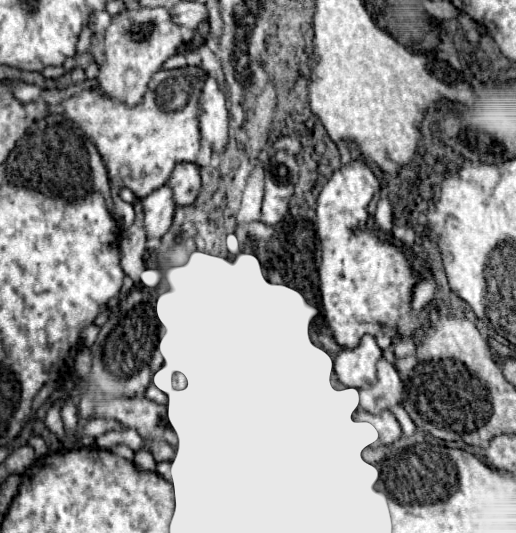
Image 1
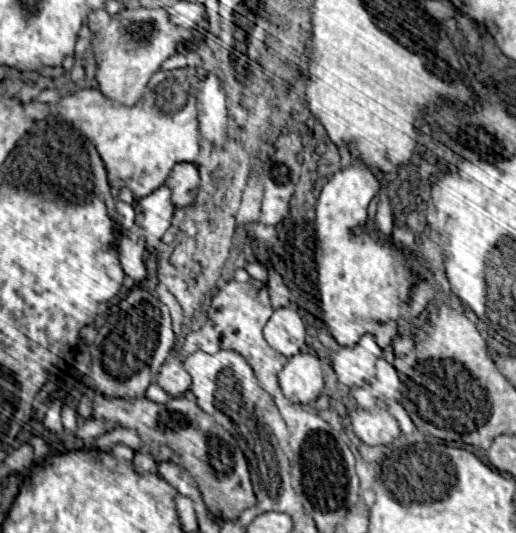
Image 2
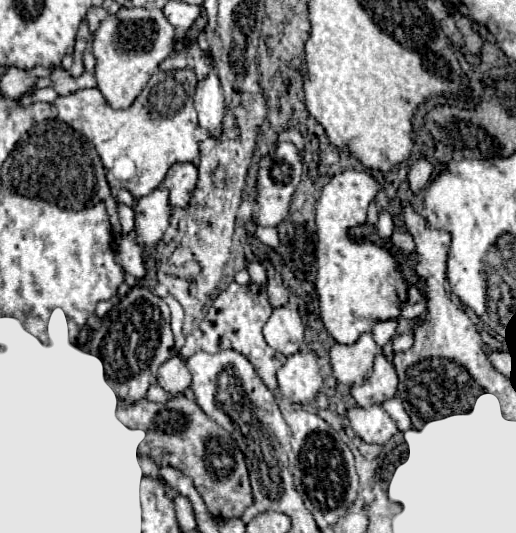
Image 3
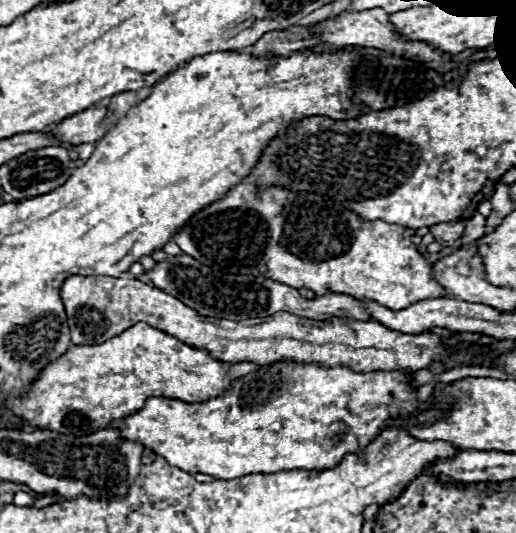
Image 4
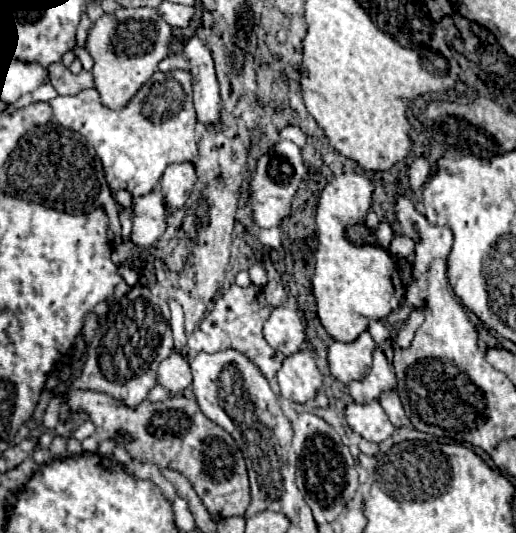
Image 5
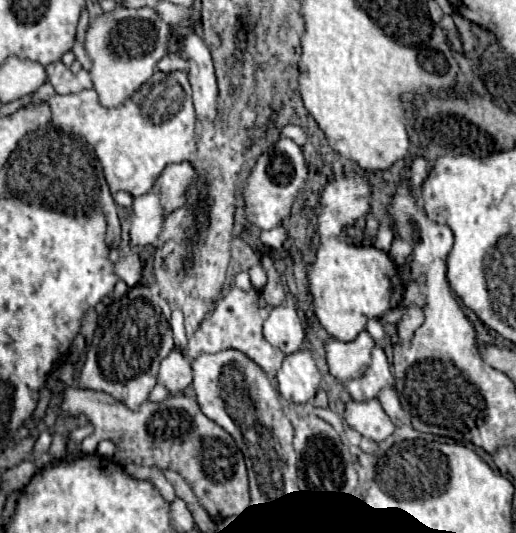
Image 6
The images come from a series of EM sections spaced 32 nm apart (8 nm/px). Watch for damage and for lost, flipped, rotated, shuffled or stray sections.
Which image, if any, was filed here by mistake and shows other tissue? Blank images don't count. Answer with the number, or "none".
4

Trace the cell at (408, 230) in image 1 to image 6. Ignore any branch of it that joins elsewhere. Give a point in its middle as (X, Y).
(402, 249)

